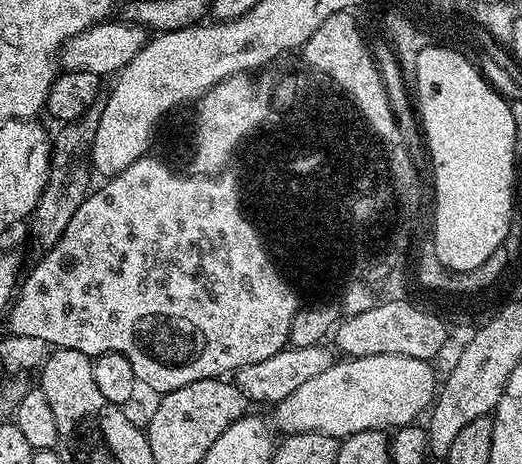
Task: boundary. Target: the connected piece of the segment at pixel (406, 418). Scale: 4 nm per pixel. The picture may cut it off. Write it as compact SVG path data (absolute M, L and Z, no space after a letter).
M367 355L366 357L350 357L334 360L327 371L319 371L307 383L295 387L287 399L272 406L271 421L282 434L302 433L303 431L319 431L323 435L331 435L344 439L355 435L359 431L392 430L394 427L414 424L417 417L432 406L439 388L439 373L433 370L434 366L427 361L411 359L407 355Z

